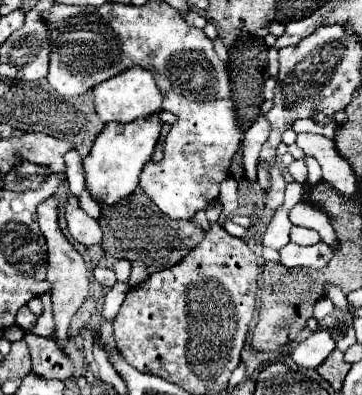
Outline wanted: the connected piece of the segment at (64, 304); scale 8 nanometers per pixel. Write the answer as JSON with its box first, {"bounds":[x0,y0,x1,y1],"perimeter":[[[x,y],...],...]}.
{"bounds":[39,197,89,341],"perimeter":[[[49,197],[39,205],[39,227],[47,239],[47,281],[51,283],[51,301],[53,301],[53,319],[55,319],[55,337],[57,341],[67,339],[69,321],[77,313],[77,309],[83,305],[89,289],[89,277],[83,257],[73,249],[73,245],[65,239],[65,235],[59,229],[57,223],[57,201],[55,197]]]}

